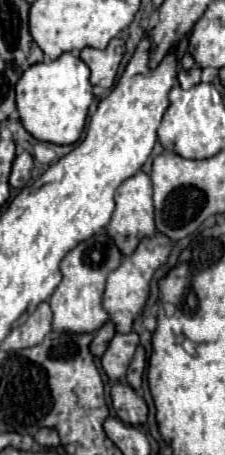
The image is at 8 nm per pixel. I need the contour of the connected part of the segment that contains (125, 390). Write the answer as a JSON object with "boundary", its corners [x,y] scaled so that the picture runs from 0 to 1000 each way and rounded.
{"boundary":[[[516,840],[498,848],[498,892],[524,919],[578,936],[631,936],[658,914],[658,897],[640,879],[551,840]]]}

